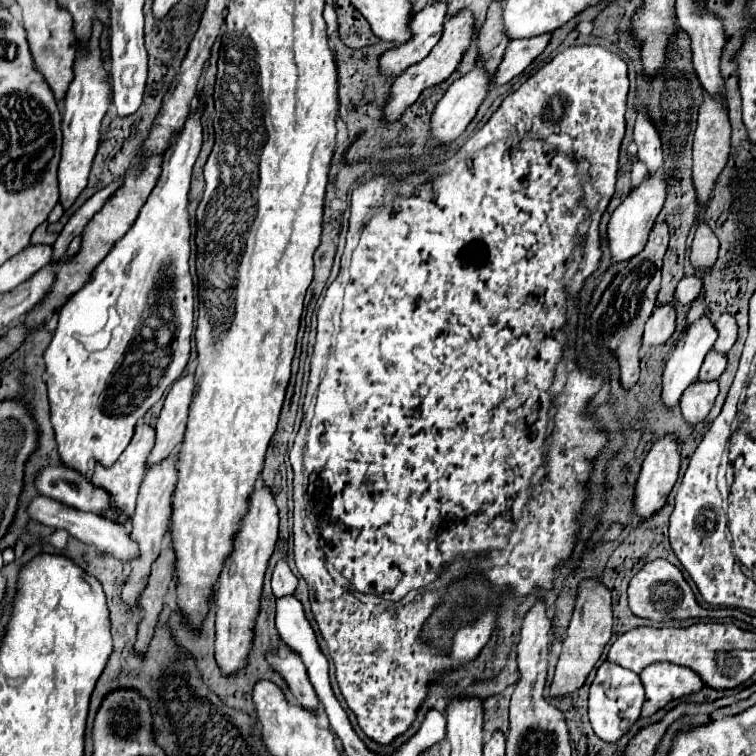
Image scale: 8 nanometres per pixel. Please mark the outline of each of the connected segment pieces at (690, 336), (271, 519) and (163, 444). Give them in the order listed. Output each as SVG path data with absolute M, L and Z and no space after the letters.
M703 314L701 318L691 322L687 334L679 340L665 364L661 398L667 410L673 410L679 404L685 388L697 380L703 358L707 356L715 340L717 330L713 328L713 320L709 318L709 314Z
M257 482L249 498L249 510L243 516L241 528L235 532L233 550L223 562L223 570L219 574L219 584L217 584L215 658L223 674L229 674L231 670L245 666L251 638L253 638L251 630L255 626L255 618L259 612L263 576L277 542L277 530L279 530L279 514L277 514L273 492L267 484Z
M193 374L181 376L169 390L169 394L165 398L165 406L159 416L159 422L155 426L157 444L147 460L147 466L163 460L171 452L175 452L177 446L181 444L185 426L187 426L187 414L189 414L193 392L195 392L195 376Z

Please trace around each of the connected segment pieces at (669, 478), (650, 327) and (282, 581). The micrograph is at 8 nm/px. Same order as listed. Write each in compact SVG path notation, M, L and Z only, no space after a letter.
M663 436L649 450L643 460L633 498L633 512L647 520L657 514L677 480L679 474L679 446L673 436Z
M659 306L653 310L651 318L645 324L645 334L641 340L641 346L657 346L657 344L665 344L671 334L675 332L675 312L673 306Z
M281 558L273 570L273 580L271 580L271 586L273 586L273 594L279 598L279 596L287 596L287 594L293 594L293 590L297 588L297 578L295 574L291 572L289 568L289 562L287 558Z

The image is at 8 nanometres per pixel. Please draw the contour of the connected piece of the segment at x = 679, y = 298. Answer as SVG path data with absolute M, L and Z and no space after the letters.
M699 276L683 278L675 288L675 302L677 304L691 304L703 288L703 280Z

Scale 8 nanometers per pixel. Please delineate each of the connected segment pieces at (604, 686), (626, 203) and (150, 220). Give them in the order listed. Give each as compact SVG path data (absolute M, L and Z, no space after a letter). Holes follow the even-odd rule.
M605 660L597 668L595 680L589 686L589 720L595 734L605 742L617 742L639 718L643 700L645 700L645 694L643 694L639 676L627 668L619 668L617 662Z
M647 176L639 188L635 188L611 214L609 226L607 226L607 240L609 240L609 252L611 252L611 264L625 262L639 254L647 242L647 236L655 224L655 218L663 206L665 200L665 180L663 176Z
M201 96L195 100L183 130L175 134L175 146L171 146L167 158L163 158L159 182L141 208L139 218L131 230L115 242L89 282L61 308L59 326L43 354L51 424L55 428L59 456L67 466L83 474L87 474L87 462L91 458L103 466L111 466L121 456L131 442L137 420L181 376L189 360L195 288L189 274L191 230L187 194L191 168L203 142L201 116L205 110ZM161 302L169 306L169 320L157 318L157 322L149 324L149 332L143 334L147 318L153 320L153 316L159 314Z

